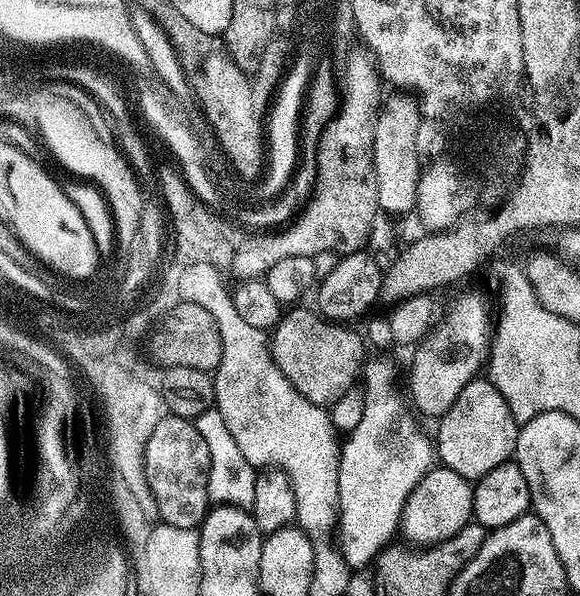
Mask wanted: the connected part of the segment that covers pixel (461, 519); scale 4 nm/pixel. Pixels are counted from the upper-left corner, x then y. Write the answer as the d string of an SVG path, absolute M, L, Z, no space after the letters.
M441 464L435 465L422 477L420 484L406 501L402 513L401 533L407 534L414 544L433 544L443 542L460 528L467 526L474 517L474 487L464 476L452 472Z

